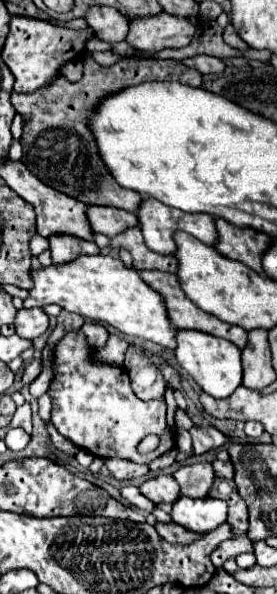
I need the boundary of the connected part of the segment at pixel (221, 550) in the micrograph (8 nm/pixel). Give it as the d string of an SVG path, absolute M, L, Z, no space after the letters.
M247 533L227 539L227 541L223 541L223 543L213 551L213 555L211 555L211 557L213 557L213 565L215 565L217 569L221 569L227 559L231 559L231 557L235 559L235 557L241 555L241 553L251 553L251 551L253 551L253 545L255 545L255 541L251 541Z

